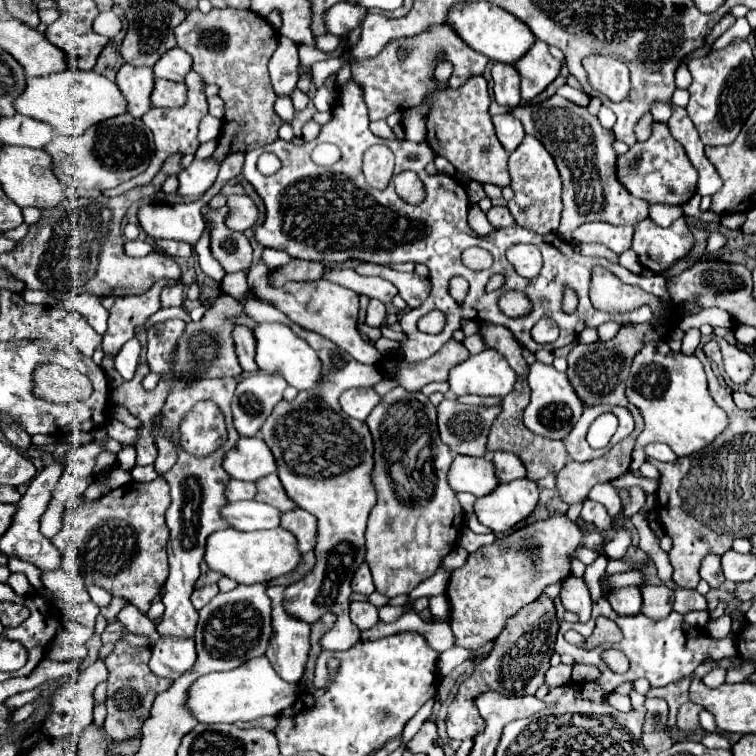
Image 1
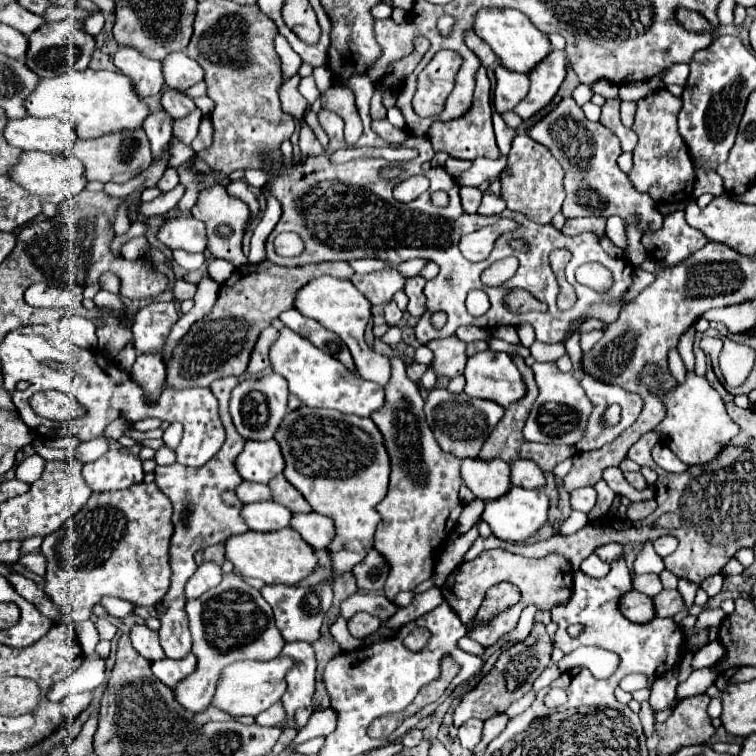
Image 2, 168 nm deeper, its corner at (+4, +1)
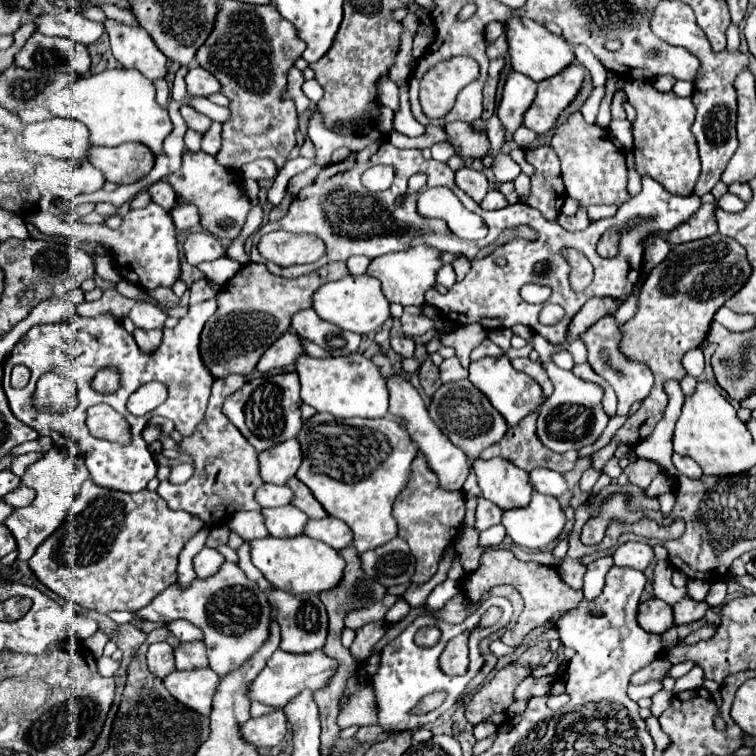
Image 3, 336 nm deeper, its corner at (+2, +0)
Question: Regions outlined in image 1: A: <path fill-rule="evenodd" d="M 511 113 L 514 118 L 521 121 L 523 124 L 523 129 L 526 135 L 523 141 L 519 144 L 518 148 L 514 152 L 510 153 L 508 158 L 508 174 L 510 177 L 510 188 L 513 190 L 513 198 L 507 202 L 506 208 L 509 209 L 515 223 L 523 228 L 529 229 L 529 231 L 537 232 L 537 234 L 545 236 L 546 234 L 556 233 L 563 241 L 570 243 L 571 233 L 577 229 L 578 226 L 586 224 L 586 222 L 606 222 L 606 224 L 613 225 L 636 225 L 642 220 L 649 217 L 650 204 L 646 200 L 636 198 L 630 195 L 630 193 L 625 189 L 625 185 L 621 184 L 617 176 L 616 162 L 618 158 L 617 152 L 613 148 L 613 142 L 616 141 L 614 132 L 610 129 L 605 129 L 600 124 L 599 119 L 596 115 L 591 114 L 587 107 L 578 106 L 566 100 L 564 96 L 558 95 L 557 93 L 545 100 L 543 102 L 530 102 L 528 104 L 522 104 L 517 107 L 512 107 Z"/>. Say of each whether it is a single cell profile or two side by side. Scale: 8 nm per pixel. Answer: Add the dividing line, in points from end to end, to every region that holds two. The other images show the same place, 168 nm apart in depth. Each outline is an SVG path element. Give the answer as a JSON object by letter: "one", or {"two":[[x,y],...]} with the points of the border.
{"A":{"two":[[526,135],[533,136],[539,142],[554,159],[558,171],[563,207],[557,233]]}}

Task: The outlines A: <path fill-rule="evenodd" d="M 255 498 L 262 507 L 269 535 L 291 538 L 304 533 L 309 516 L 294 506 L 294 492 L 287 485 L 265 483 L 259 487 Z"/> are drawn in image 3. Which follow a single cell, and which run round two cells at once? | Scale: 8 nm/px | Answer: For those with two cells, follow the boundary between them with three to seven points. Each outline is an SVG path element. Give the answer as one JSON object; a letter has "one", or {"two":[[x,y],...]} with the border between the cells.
{"A":{"two":[[292,503],[277,506],[262,508]]}}

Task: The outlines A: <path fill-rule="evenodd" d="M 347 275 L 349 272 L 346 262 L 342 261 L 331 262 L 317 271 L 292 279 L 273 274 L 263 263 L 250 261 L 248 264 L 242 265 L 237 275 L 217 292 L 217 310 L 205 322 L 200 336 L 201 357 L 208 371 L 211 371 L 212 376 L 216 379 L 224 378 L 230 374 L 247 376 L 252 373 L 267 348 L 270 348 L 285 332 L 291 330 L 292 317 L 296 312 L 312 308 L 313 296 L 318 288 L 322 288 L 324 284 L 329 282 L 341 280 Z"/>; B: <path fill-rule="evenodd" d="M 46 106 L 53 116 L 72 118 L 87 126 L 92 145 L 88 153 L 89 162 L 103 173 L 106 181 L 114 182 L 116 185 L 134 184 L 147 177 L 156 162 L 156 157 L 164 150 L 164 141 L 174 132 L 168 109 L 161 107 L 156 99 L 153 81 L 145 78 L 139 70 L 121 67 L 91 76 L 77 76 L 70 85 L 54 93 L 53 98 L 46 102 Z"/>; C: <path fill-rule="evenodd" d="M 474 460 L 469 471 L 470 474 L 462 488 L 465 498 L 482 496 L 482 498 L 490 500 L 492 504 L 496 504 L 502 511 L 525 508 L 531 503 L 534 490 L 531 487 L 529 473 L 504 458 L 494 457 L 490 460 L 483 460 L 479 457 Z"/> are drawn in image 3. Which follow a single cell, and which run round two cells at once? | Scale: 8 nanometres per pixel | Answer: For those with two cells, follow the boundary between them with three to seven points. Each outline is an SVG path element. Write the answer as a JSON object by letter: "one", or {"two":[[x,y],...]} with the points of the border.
{"A":"one","B":{"two":[[92,146],[115,146],[123,142],[138,142],[145,145],[156,156]]},"C":{"two":[[471,468],[476,477],[481,495]]}}

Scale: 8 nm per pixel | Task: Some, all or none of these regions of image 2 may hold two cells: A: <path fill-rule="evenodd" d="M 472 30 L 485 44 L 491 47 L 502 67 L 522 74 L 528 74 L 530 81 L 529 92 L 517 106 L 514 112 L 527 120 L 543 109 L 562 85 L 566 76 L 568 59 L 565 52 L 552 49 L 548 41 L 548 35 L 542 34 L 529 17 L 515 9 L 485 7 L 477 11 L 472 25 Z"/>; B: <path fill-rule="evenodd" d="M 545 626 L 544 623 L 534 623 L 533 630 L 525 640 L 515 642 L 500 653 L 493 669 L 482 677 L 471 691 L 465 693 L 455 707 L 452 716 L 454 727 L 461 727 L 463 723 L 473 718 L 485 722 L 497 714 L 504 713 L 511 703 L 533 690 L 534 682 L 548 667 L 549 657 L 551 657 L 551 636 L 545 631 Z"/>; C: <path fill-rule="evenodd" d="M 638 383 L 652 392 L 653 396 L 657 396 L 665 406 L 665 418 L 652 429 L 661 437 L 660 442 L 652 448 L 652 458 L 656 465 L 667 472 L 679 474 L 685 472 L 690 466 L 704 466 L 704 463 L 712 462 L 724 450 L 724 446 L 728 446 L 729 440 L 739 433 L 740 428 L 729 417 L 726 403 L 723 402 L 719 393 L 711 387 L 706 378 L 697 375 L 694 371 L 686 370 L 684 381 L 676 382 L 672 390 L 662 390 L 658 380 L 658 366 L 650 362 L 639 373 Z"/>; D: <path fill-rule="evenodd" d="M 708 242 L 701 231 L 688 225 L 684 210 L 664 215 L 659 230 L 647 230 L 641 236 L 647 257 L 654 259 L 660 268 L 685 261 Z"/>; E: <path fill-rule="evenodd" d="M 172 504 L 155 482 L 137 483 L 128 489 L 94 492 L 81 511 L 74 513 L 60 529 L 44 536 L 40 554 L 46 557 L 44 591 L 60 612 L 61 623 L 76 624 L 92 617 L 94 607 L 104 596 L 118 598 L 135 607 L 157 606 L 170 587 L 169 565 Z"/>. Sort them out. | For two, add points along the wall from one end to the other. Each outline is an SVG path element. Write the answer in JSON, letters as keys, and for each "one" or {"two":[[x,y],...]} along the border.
{"A":{"two":[[552,50],[540,61],[527,73]]},"B":"one","C":{"two":[[659,442],[662,442],[689,466]]},"D":"one","E":"one"}

